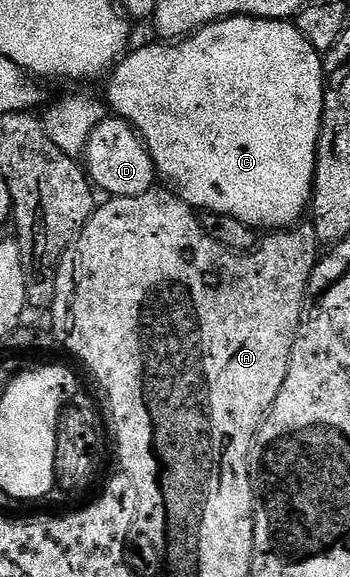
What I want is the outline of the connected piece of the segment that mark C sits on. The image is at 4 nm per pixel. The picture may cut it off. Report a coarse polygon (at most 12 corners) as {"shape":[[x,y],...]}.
{"shape":[[228,16],[131,51],[156,175],[262,230],[312,203],[326,64]]}

